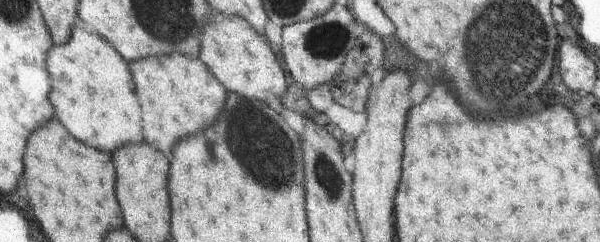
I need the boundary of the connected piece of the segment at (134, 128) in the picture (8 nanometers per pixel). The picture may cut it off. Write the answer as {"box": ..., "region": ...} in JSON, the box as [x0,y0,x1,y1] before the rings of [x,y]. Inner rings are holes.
{"box":[49,20,143,152],"region":[[[77,20],[73,40],[53,48],[49,70],[53,72],[53,80],[57,80],[57,88],[53,90],[57,118],[69,128],[75,140],[103,152],[113,152],[123,144],[143,142],[141,110],[127,62],[105,38],[91,33]]]}

